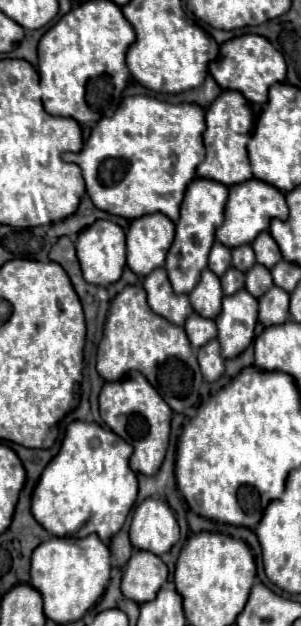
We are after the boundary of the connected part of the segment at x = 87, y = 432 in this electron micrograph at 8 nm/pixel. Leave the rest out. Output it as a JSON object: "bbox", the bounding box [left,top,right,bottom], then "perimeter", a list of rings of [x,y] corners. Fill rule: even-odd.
{"bbox":[32,420,138,544],"perimeter":[[[80,420],[68,424],[60,452],[44,468],[32,492],[34,518],[58,538],[98,534],[108,544],[124,526],[138,496],[136,472],[128,464],[130,456],[132,446],[110,428]]]}

